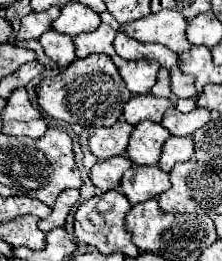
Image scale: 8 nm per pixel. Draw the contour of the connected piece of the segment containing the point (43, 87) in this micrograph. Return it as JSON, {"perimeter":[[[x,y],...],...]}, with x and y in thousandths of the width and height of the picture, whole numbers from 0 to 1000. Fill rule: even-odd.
{"perimeter":[[[410,207],[392,222],[347,222],[311,261],[275,268],[248,299],[203,299],[167,330],[167,391],[176,406],[248,460],[284,460],[302,475],[365,483],[509,483],[554,406],[581,391],[590,352],[545,322],[545,291],[509,230],[473,207]]]}

